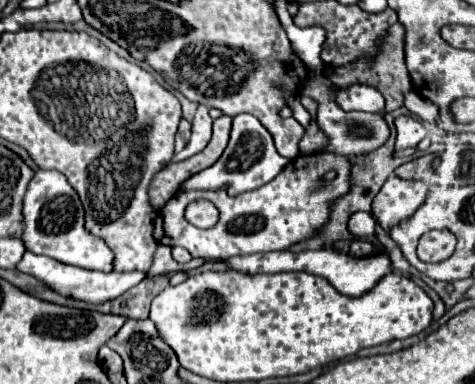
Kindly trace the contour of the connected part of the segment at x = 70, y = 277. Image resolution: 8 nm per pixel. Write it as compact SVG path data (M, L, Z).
M24 252L22 260L16 266L20 272L26 272L30 276L34 276L36 280L44 282L52 292L62 294L62 296L72 296L74 300L82 300L88 304L104 304L110 302L118 296L122 296L126 290L130 290L132 286L136 286L146 274L144 272L98 272L98 270L86 270L86 268L78 268L78 266L68 266L62 262L56 262L48 256L36 256L32 252Z

